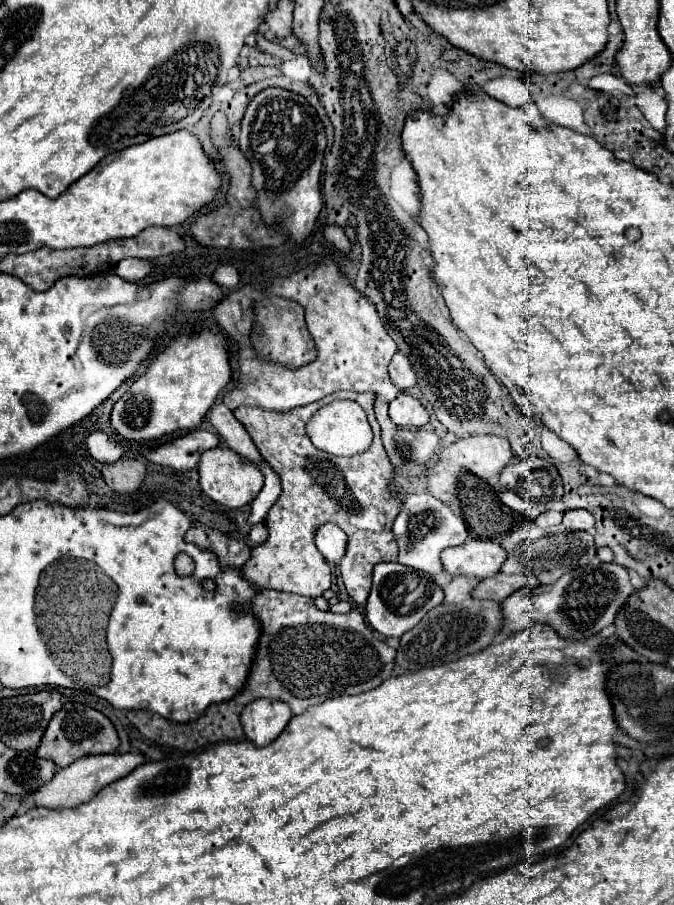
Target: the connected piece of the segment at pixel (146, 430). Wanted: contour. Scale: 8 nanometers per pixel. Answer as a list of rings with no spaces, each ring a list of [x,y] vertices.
[[[205,330],[197,336],[179,336],[153,358],[147,372],[115,402],[111,426],[117,436],[137,444],[159,440],[177,430],[195,430],[229,380],[227,342],[221,334]]]

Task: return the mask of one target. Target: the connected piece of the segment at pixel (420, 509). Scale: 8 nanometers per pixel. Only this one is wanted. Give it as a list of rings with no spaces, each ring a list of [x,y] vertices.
[[[415,492],[405,498],[405,506],[393,524],[393,536],[399,546],[397,562],[413,570],[421,570],[433,578],[443,572],[441,552],[451,546],[459,546],[469,538],[469,530],[461,516],[457,516],[447,504],[431,496],[429,492]]]

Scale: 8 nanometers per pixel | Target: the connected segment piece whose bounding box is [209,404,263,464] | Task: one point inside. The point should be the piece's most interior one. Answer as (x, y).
(230, 429)

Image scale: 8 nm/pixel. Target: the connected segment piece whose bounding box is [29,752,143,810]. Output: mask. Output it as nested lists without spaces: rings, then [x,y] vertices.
[[[99,754],[99,756],[85,756],[83,760],[77,760],[75,764],[61,768],[53,780],[39,788],[37,792],[29,794],[33,798],[33,806],[43,806],[43,808],[75,808],[87,800],[91,800],[95,794],[101,792],[101,788],[105,788],[107,784],[127,776],[131,770],[135,770],[139,764],[143,764],[143,756],[141,754]]]

